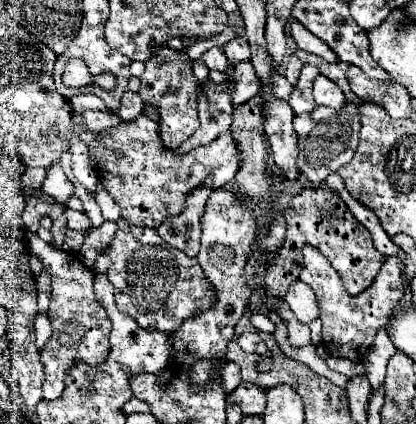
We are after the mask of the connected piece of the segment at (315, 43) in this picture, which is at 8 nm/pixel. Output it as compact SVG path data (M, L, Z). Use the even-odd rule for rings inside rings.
M293 21L293 23L291 23L291 35L293 35L293 39L295 39L295 43L297 43L299 49L309 51L309 53L315 53L315 55L323 57L323 59L329 61L329 63L337 63L337 61L339 61L337 55L327 47L327 43L323 43L319 37L315 37L315 35L313 35L309 29L305 29L299 21Z

